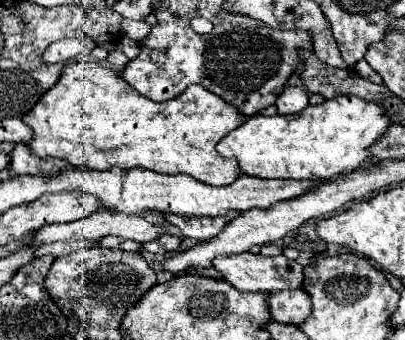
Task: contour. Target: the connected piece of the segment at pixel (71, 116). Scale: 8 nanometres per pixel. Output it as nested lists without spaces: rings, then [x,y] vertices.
[[[98,62],[66,64],[60,80],[40,98],[36,108],[24,116],[24,124],[28,124],[34,132],[32,140],[26,142],[26,146],[38,158],[54,156],[66,160],[76,168],[92,168],[92,170],[110,170],[118,166],[122,170],[148,168],[160,174],[188,174],[198,182],[210,186],[228,186],[240,176],[236,160],[222,158],[216,152],[216,144],[226,136],[226,132],[238,128],[244,120],[246,118],[238,114],[238,110],[232,104],[224,102],[212,92],[206,92],[206,88],[202,86],[188,86],[180,96],[160,104],[152,102],[146,96],[138,94],[114,70],[100,66]]]

